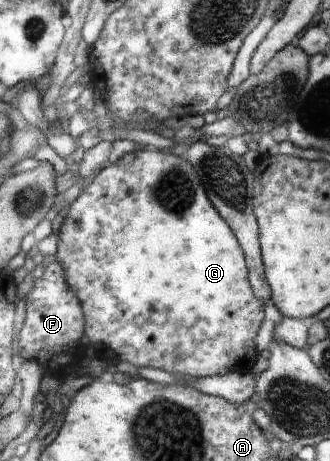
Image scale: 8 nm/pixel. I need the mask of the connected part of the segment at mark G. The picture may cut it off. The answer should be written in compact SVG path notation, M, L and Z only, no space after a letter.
M144 146L142 150L133 150L117 163L101 169L88 187L68 206L67 217L59 230L55 254L57 261L65 268L65 276L70 287L81 300L85 314L86 337L90 339L92 345L98 346L99 349L105 347L112 349L122 361L132 363L136 368L153 367L182 377L194 378L238 371L246 355L250 355L250 351L258 351L258 335L262 335L262 327L266 327L266 303L252 289L246 258L234 232L220 217L208 198L208 193L204 193L198 171L188 160L172 153L162 153L156 148L149 151Z

